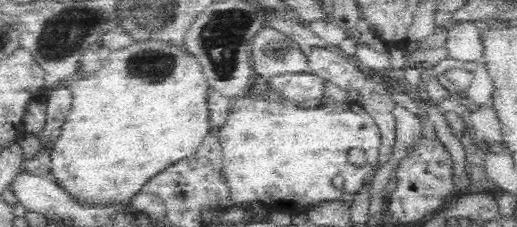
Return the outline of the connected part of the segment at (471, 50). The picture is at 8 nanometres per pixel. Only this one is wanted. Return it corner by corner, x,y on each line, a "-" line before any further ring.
460,21
446,27
445,48
448,58
458,62
478,62
483,58
481,25

